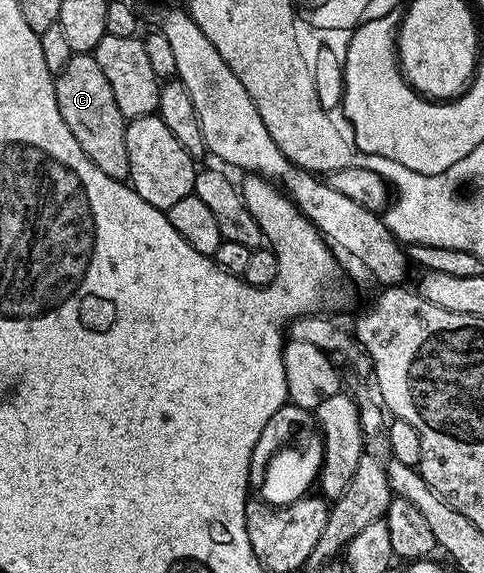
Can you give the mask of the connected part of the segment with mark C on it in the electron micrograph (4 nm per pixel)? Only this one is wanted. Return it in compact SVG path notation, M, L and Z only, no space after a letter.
M88 52L71 55L68 66L54 76L54 89L60 118L64 118L68 130L72 130L72 138L80 142L80 150L84 150L108 178L125 181L130 175L126 145L128 121L120 114L120 106L116 106L116 94L112 94L112 86L104 70L100 70L100 62Z

